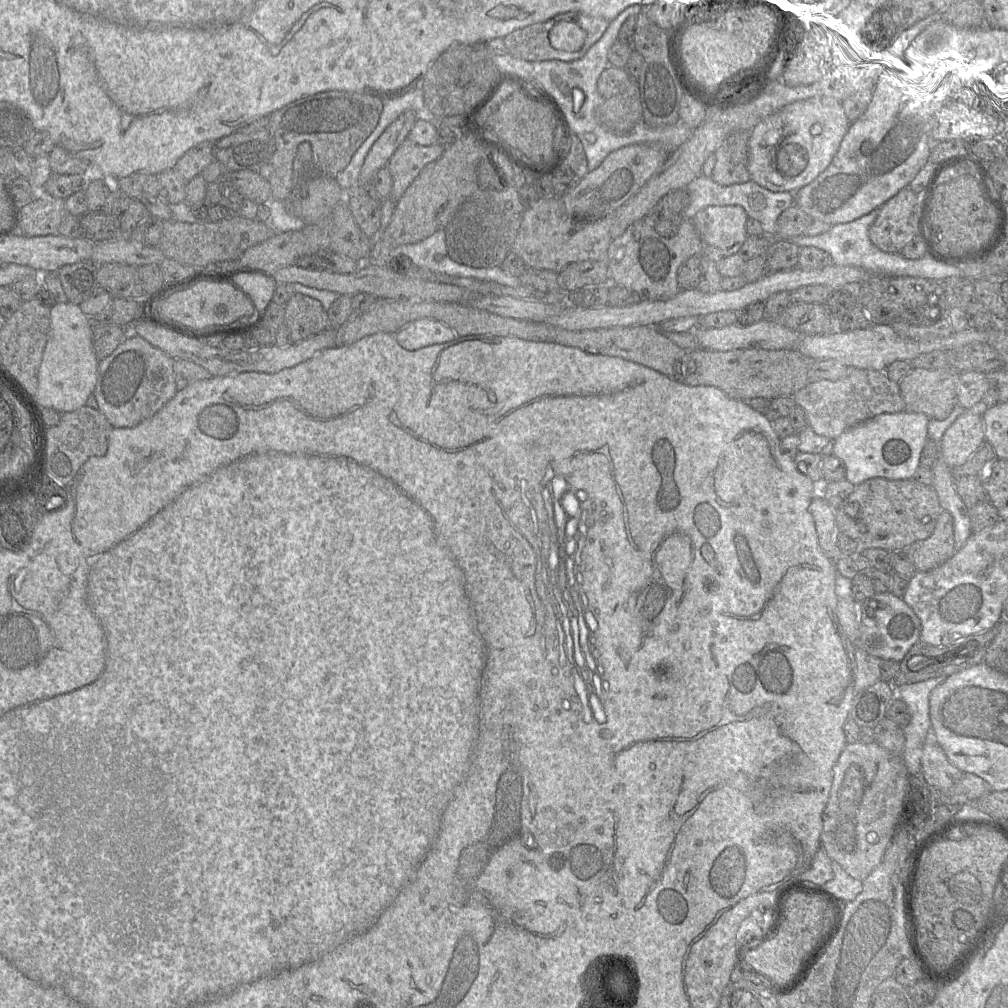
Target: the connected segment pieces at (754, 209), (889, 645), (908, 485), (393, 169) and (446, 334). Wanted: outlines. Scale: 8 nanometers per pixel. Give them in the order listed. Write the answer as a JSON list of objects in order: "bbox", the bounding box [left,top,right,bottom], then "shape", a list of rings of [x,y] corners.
[{"bbox":[682,174,795,238],"shape":[[[702,174],[689,183],[685,190],[689,197],[688,205],[682,213],[685,219],[691,221],[698,211],[708,206],[739,205],[744,208],[748,217],[754,218],[761,223],[764,235],[771,238],[775,237],[779,216],[794,204],[795,199],[792,192],[772,192],[752,180],[746,183],[724,186],[716,183],[711,177]]]},{"bbox":[853,592,921,662],"shape":[[[890,592],[875,594],[859,603],[860,636],[853,641],[855,648],[882,660],[900,662],[910,648],[920,640],[921,621],[912,608]]]},{"bbox":[833,478,943,551],"shape":[[[872,478],[855,485],[854,491],[833,509],[839,532],[856,540],[863,550],[882,548],[887,551],[900,551],[916,541],[928,538],[933,533],[937,519],[943,511],[937,492],[932,485],[924,485],[914,479],[885,478]]]},{"bbox":[386,138,445,203],"shape":[[[406,138],[386,165],[392,176],[392,190],[389,198],[396,203],[421,170],[439,159],[444,150],[445,146],[441,144],[422,146]]]},{"bbox":[394,318,460,351],"shape":[[[430,318],[416,320],[401,328],[394,335],[398,344],[408,351],[447,343],[460,337],[447,325]]]}]

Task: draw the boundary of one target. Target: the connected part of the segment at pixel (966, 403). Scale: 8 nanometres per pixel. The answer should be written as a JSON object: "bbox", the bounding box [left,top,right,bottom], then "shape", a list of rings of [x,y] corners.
{"bbox":[957,371,988,409],"shape":[[[968,371],[957,374],[958,405],[964,409],[978,408],[988,390],[988,375]]]}

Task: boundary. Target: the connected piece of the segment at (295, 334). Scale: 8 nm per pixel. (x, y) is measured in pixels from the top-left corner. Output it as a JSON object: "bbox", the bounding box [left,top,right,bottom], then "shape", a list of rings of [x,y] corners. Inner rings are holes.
{"bbox":[284,294,328,343],"shape":[[[293,294],[284,306],[284,325],[289,329],[291,341],[298,343],[328,327],[327,313],[321,303],[302,294]]]}

